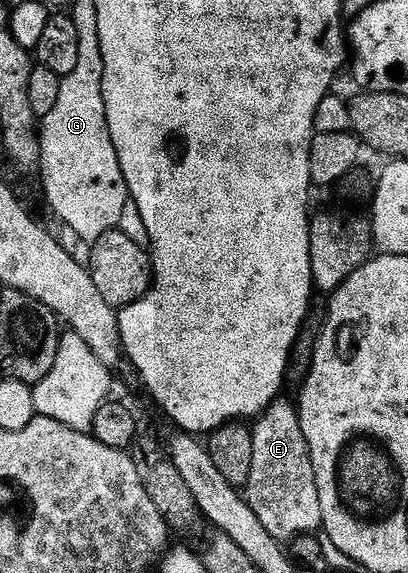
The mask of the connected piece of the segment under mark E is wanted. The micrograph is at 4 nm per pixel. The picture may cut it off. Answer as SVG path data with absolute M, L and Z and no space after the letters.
M283 398L277 399L256 419L252 432L254 459L251 460L251 475L245 487L246 502L263 528L282 544L316 533L322 527L322 509L314 465L311 464L296 405L285 402Z

